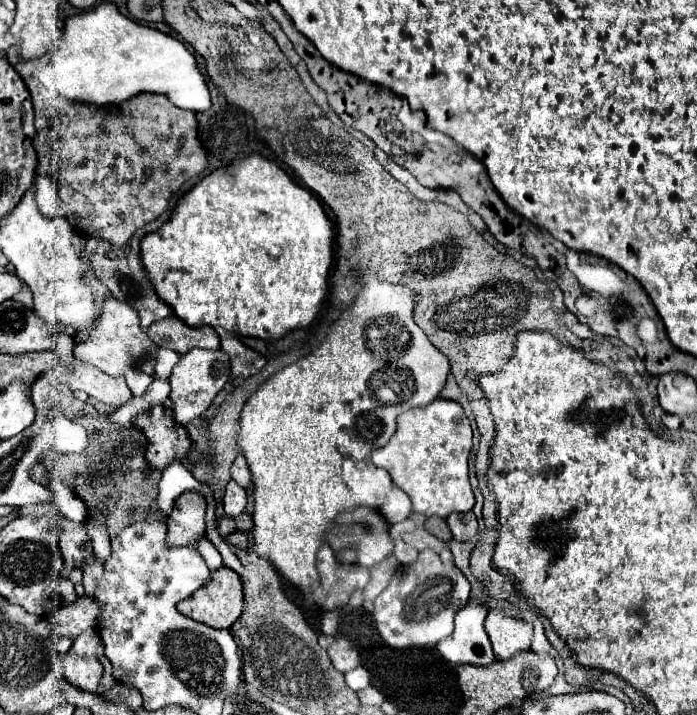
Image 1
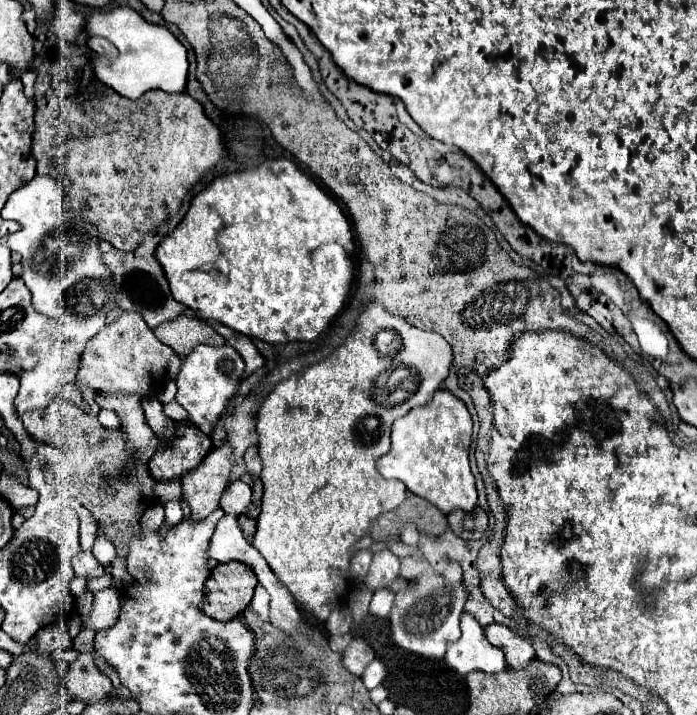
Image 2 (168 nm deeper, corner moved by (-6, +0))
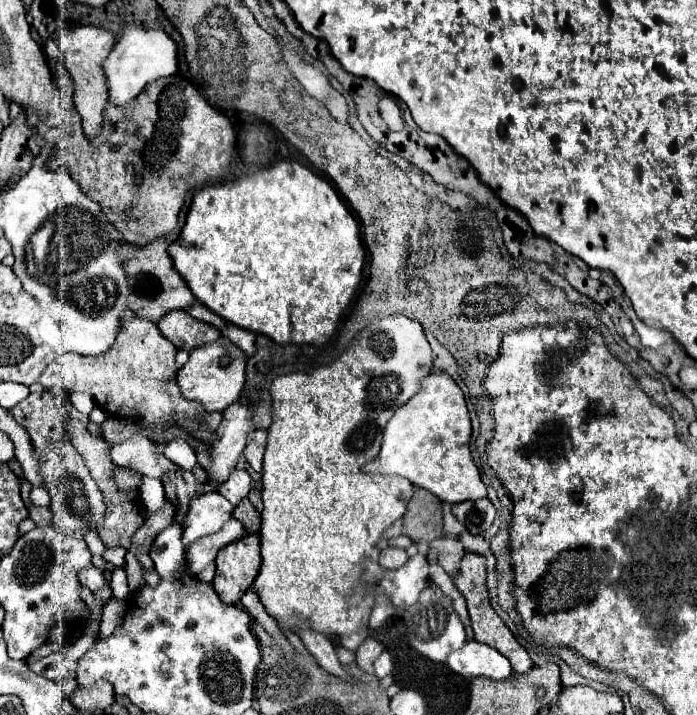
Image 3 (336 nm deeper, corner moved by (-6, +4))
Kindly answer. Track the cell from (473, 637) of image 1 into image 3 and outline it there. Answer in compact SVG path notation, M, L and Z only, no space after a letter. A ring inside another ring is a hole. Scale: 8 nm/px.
M465 641L465 645L457 651L451 651L447 657L447 665L451 671L461 677L489 677L489 679L507 679L513 669L511 663L493 647L479 641Z

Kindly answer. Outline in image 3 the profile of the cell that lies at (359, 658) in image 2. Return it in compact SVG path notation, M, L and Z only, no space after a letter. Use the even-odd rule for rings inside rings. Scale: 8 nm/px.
M367 637L355 651L355 661L359 669L363 669L365 673L373 673L373 661L379 657L381 651L383 651L383 645L373 637Z

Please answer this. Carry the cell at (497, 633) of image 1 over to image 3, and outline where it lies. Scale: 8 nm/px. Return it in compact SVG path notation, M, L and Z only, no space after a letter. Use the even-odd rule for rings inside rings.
M467 555L461 561L459 573L455 575L455 585L457 589L463 593L465 597L467 609L469 609L469 617L471 617L471 627L475 633L475 639L497 649L501 655L505 655L511 661L511 667L515 673L525 673L533 667L533 661L529 657L529 653L517 643L517 639L513 637L513 633L507 629L507 625L497 617L497 613L491 609L489 605L489 593L485 587L485 559L481 555Z

